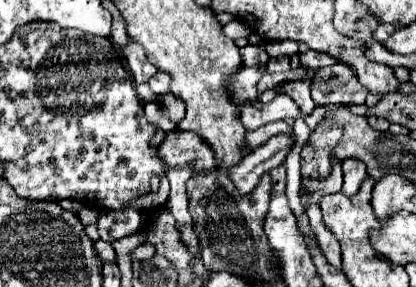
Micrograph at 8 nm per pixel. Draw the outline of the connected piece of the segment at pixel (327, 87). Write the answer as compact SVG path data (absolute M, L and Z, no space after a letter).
M325 69L319 71L311 85L311 97L315 105L329 105L329 103L343 103L343 105L363 105L369 91L359 83L357 75L343 75L341 69Z

